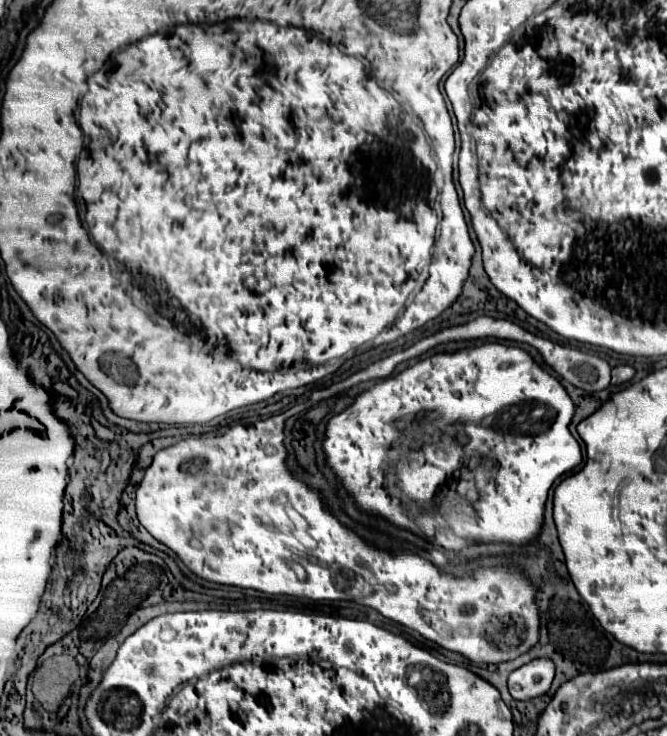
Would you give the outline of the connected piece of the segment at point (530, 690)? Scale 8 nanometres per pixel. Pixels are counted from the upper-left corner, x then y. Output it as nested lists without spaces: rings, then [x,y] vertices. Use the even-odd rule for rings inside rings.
[[[534,658],[514,670],[508,678],[508,690],[516,700],[530,700],[550,690],[554,678],[554,662],[550,658]]]

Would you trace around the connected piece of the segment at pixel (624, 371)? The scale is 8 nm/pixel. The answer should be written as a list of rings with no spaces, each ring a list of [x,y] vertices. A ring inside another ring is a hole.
[[[616,366],[612,368],[612,384],[622,384],[622,382],[628,382],[630,378],[634,376],[634,368],[632,366]]]

